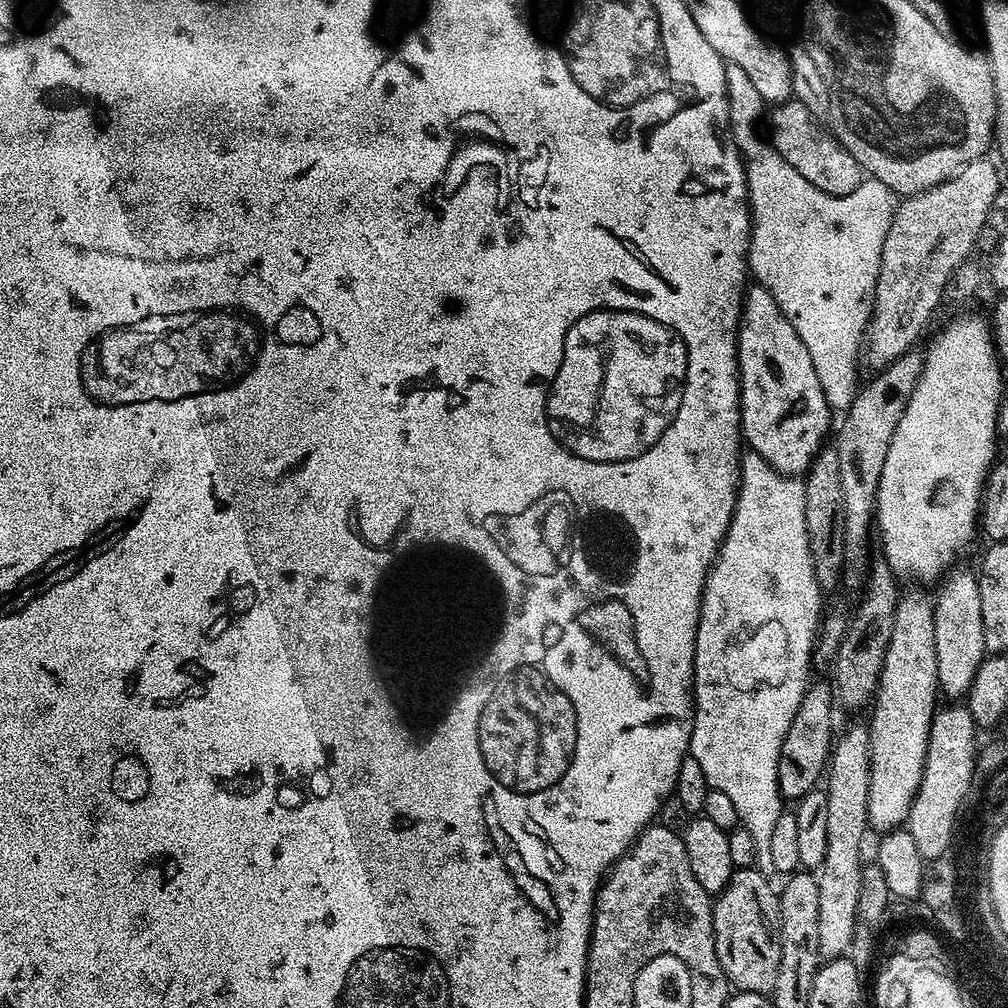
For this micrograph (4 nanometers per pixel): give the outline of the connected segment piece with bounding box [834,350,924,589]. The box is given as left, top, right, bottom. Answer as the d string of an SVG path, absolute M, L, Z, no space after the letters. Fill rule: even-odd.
M920 350L903 352L894 362L875 373L876 376L868 385L861 387L856 393L854 402L843 413L840 429L836 432L834 447L839 461L839 477L842 478L842 518L844 519L844 558L846 561L846 582L852 588L859 589L870 564L868 556L868 526L874 522L876 491L882 478L882 466L886 462L886 450L890 450L890 442L894 438L894 430L898 430L898 422L902 422L902 414L906 410L906 402L910 402L910 394L914 394L914 386L924 369L924 353Z

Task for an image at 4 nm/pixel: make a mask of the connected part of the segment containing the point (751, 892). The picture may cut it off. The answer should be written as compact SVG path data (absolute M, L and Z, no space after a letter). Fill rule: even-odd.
M759 867L737 868L712 906L714 946L718 962L733 989L770 994L779 964L779 900L777 889Z

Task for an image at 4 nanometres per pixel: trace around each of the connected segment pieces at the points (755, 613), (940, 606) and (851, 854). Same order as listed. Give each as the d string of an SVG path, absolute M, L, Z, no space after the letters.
M748 454L740 462L740 487L736 489L736 505L732 511L732 520L728 523L728 533L720 543L720 551L712 563L712 569L704 583L704 592L700 595L700 621L696 627L694 642L694 674L692 675L692 733L688 743L688 751L698 758L698 766L702 766L702 774L706 774L709 789L721 792L730 797L734 810L738 810L739 827L750 830L750 838L754 838L756 864L761 869L771 869L770 838L774 835L774 822L778 822L786 804L778 790L778 754L782 754L782 738L786 738L786 730L790 730L790 722L794 722L794 714L798 710L798 702L802 702L804 691L808 689L810 677L808 668L813 667L812 650L817 631L822 619L820 608L822 591L815 580L814 562L810 554L809 539L806 532L806 494L803 479L794 476L783 476L774 466L755 454Z
M953 567L943 577L939 585L941 588L934 592L934 642L938 654L939 691L943 695L945 692L948 696L964 698L986 653L982 638L982 598L978 594L977 573L967 572L960 567Z
M863 723L835 737L826 769L826 856L816 872L818 886L818 946L821 959L845 955L853 939L857 920L858 895L862 874L860 847L864 831L869 831L868 795L870 794L870 742Z

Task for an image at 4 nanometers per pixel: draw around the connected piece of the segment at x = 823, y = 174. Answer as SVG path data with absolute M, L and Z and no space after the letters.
M789 98L783 104L777 104L772 112L772 147L806 178L806 182L818 186L826 194L841 196L850 194L850 190L858 190L858 186L866 179L864 167L836 140L831 131L802 102Z

